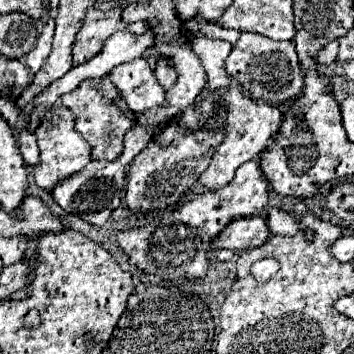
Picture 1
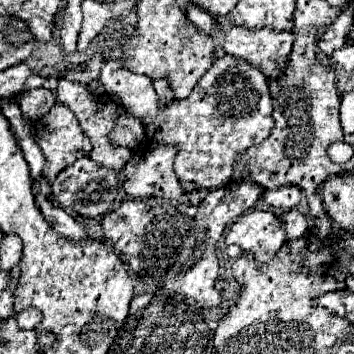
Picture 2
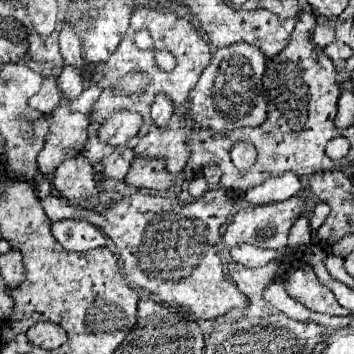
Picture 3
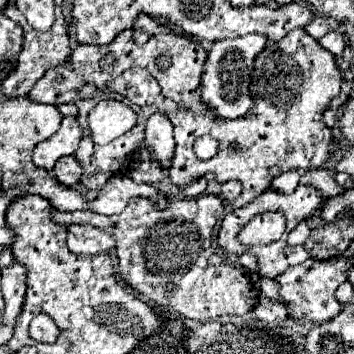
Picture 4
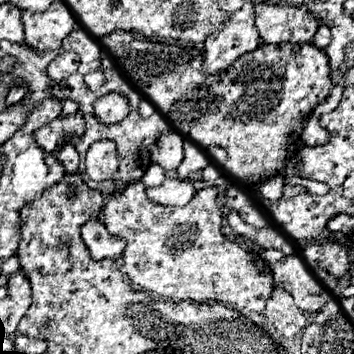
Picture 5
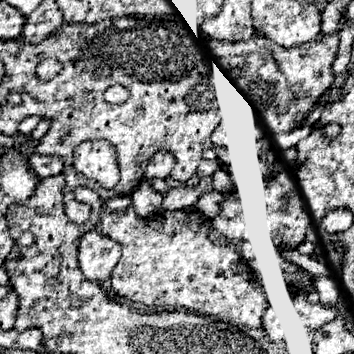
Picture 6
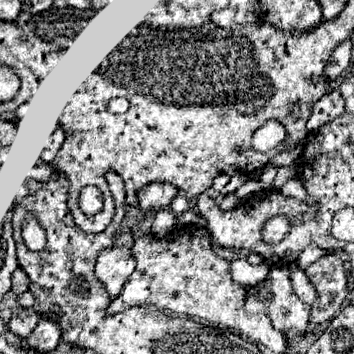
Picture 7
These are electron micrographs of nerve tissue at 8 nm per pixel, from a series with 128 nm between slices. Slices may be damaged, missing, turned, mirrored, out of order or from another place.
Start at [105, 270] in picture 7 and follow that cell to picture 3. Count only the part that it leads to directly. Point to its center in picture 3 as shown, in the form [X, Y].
[75, 235]

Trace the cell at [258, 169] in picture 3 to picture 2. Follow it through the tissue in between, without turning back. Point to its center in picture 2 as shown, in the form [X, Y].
[306, 105]

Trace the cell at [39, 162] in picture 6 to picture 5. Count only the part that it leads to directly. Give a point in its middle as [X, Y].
[67, 157]

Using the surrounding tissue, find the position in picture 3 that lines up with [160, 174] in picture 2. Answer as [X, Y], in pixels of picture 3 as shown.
[160, 174]

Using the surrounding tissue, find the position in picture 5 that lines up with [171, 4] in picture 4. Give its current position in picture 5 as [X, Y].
[161, 15]

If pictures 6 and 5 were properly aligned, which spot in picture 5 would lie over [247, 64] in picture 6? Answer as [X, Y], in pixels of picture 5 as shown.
[242, 65]

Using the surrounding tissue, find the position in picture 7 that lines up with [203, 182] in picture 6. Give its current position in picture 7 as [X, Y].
[213, 196]

